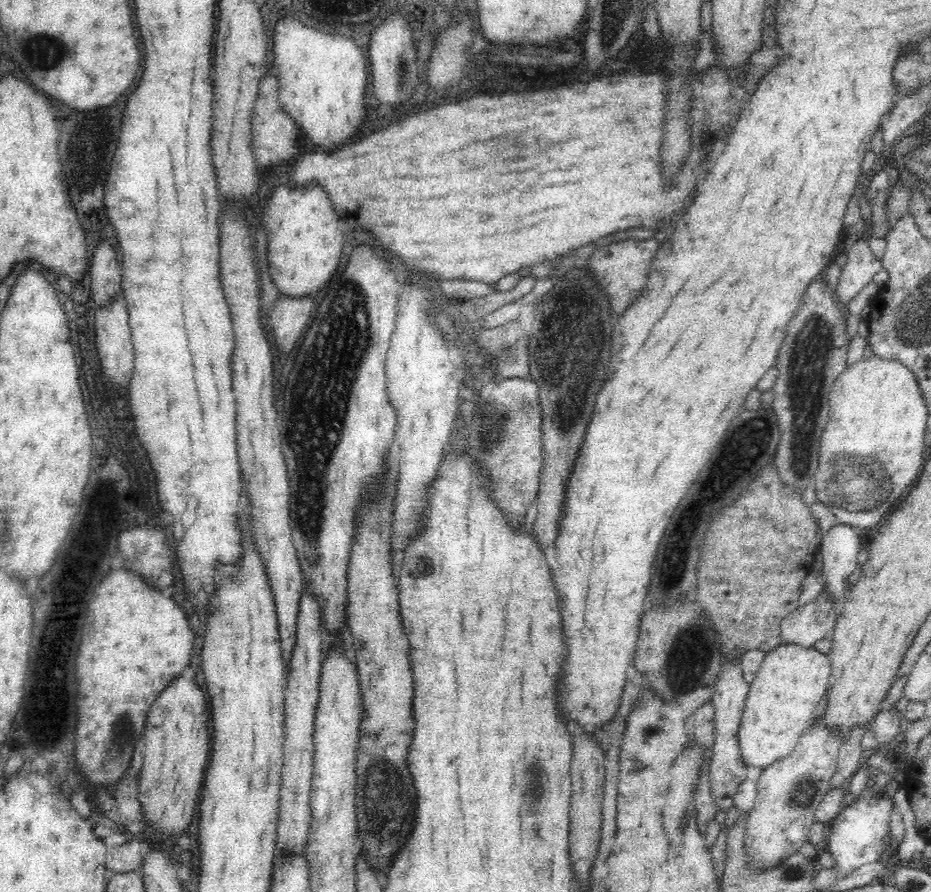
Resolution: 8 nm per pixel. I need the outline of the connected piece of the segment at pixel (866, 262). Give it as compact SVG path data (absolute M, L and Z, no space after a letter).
M866 235L851 238L844 248L847 262L841 268L837 289L833 292L843 307L882 270L882 261L872 254Z

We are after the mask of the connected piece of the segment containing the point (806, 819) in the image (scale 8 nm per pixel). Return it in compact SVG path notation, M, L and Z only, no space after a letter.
M823 715L810 724L800 735L794 750L774 764L767 766L757 780L756 798L752 810L748 812L747 825L744 835L744 851L748 867L756 873L779 866L786 858L799 852L799 849L808 841L810 826L814 824L814 815L817 806L829 790L829 782L837 767L839 748L842 738L835 728L828 728L823 721Z

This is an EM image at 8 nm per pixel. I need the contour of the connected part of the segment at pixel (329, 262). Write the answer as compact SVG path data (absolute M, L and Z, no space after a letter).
M277 186L261 217L267 238L271 278L279 295L290 298L315 296L330 282L342 258L344 229L328 193L321 186Z

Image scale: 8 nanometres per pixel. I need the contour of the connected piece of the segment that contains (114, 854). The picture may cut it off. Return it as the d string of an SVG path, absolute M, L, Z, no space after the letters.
M125 829L114 830L110 836L104 836L106 842L106 868L114 872L130 872L140 868L143 858L145 845L133 838Z

